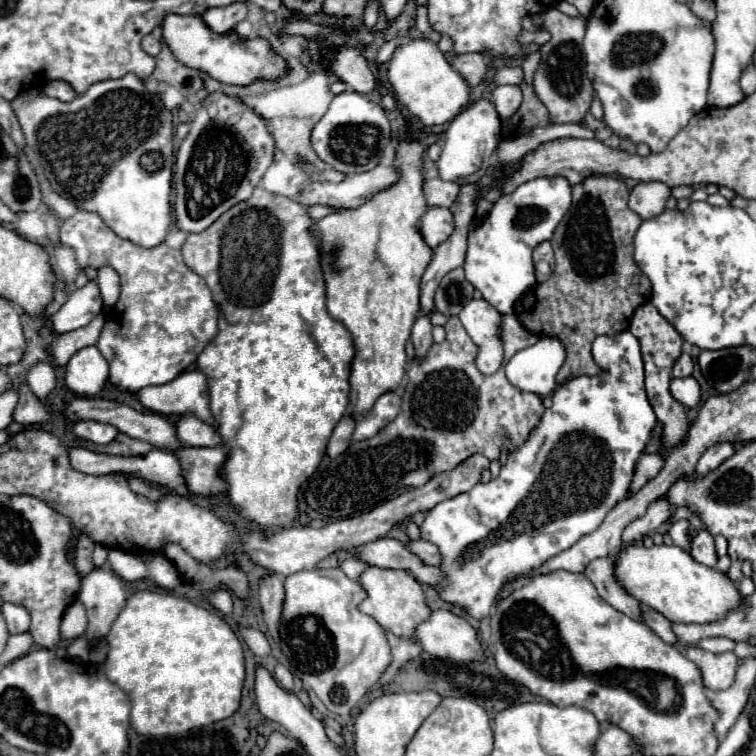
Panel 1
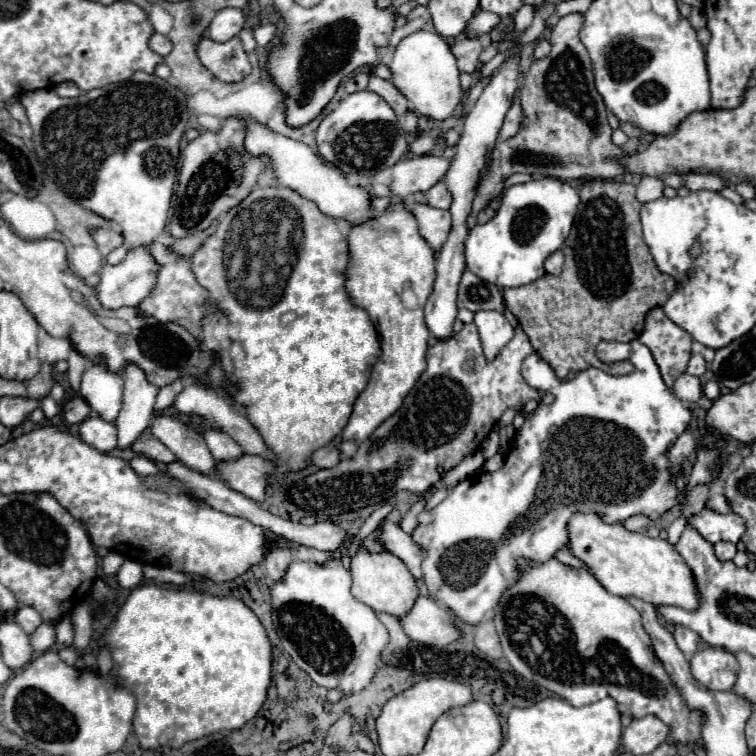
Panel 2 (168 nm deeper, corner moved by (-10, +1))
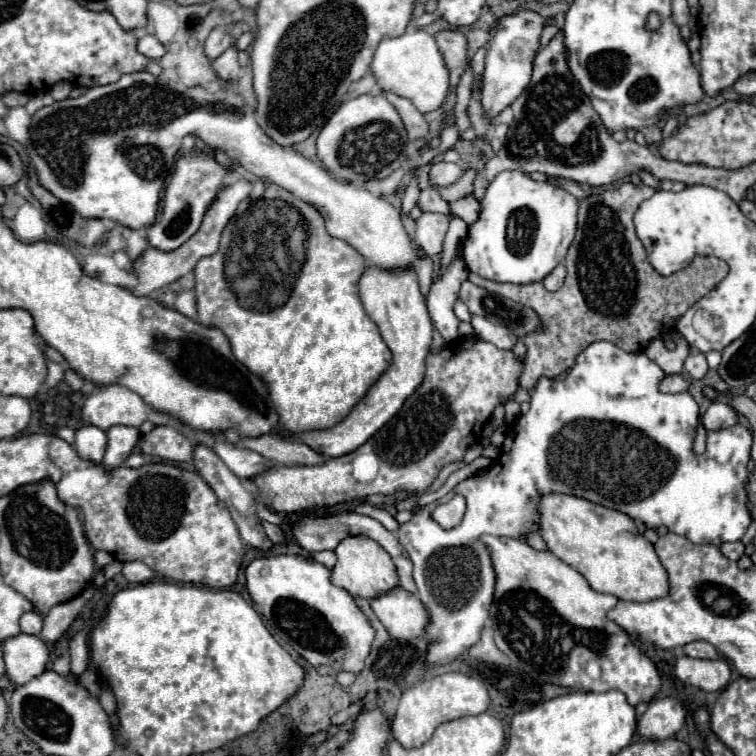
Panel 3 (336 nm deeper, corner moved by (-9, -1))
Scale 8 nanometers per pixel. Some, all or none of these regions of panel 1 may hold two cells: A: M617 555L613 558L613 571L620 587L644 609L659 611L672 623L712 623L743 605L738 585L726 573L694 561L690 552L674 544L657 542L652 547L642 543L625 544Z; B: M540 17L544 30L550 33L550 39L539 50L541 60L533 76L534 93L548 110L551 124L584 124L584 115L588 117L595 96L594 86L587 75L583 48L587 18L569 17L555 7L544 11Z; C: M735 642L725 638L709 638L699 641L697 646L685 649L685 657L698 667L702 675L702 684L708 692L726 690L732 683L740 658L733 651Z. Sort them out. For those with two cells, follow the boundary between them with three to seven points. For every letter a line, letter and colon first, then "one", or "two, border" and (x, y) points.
A: one
B: one
C: two, border (696, 646), (716, 653), (732, 652)

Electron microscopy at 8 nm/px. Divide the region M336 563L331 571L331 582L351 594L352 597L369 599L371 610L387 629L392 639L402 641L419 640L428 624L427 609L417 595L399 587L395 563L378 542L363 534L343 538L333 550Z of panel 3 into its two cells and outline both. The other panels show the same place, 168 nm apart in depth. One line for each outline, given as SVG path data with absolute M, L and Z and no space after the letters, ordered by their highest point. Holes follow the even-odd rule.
M363 534L347 536L343 538L333 550L336 563L331 571L331 582L351 594L352 597L371 599L382 591L391 590L399 585L399 577L396 574L395 563L391 556L378 542Z
M398 585L372 596L369 604L392 639L412 641L424 635L428 613L417 595L406 592Z

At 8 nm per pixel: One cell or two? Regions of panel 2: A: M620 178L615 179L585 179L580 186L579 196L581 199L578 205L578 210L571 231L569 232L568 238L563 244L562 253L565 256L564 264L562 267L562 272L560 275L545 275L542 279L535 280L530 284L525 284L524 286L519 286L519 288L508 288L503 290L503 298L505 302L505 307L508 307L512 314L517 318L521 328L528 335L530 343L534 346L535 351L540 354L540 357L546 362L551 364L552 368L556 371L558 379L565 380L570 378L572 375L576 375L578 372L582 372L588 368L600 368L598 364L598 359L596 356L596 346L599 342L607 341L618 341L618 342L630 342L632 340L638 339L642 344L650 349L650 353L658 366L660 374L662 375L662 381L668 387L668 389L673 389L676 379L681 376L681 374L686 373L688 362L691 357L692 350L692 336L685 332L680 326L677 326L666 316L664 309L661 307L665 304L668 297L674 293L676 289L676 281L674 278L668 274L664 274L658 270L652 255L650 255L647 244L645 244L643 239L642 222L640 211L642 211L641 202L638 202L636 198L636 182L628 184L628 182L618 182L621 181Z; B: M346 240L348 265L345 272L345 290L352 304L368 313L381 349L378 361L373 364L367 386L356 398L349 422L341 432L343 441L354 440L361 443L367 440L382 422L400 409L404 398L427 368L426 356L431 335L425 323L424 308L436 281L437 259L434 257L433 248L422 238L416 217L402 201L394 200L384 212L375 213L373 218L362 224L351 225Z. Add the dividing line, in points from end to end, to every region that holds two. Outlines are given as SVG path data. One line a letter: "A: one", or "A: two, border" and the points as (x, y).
A: two, border (660, 306), (655, 306), (645, 316), (643, 328), (638, 338)
B: one

